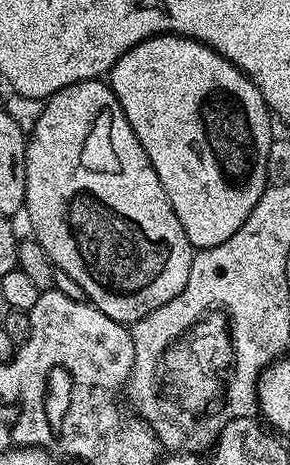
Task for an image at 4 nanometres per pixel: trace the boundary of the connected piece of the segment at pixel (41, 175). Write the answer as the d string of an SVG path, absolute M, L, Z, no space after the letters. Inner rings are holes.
M105 81L77 82L56 92L51 98L45 99L39 120L26 140L25 214L31 228L34 229L32 231L34 241L42 245L44 252L48 252L55 267L63 269L68 276L72 276L76 284L80 284L83 295L90 305L104 312L104 316L112 320L133 324L136 320L148 316L148 312L156 312L156 308L168 304L172 296L180 296L180 292L184 292L184 284L188 284L188 272L192 268L196 251L191 246L188 236L184 236L184 228L180 228L180 220L176 220L176 212L172 212L168 192L164 192L164 184L160 184L160 176L156 176L156 168L152 168L152 160L148 160L148 152L144 152L140 140L136 140L136 132L132 132L132 124L128 124L114 91Z

